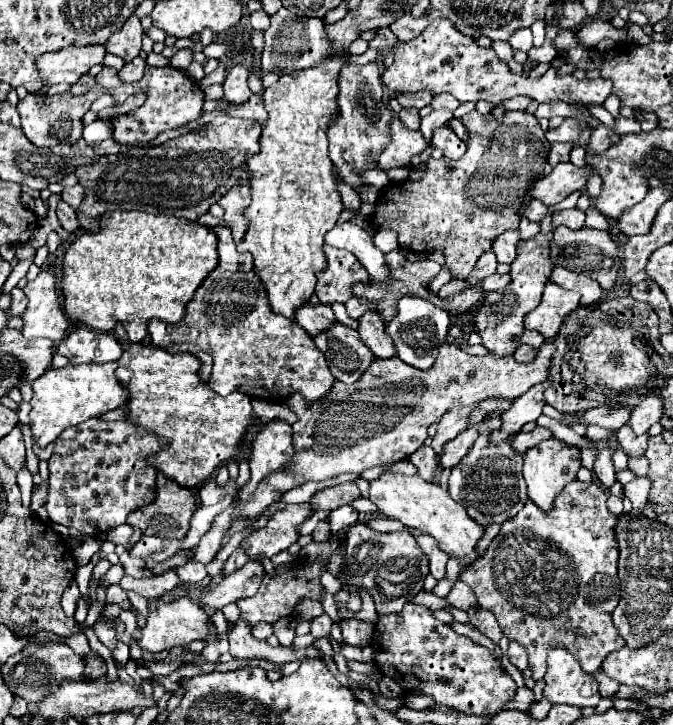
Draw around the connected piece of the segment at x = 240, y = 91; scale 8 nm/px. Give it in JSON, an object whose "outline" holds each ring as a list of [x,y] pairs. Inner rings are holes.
{"outline":[[[233,66],[227,72],[227,78],[223,82],[223,90],[225,90],[225,100],[227,102],[247,102],[251,96],[251,90],[247,86],[249,80],[249,68],[247,66]]]}

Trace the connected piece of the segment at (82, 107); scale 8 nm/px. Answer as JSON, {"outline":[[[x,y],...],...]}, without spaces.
{"outline":[[[99,84],[89,94],[83,94],[83,96],[73,96],[71,92],[53,94],[53,96],[27,94],[17,104],[17,110],[21,114],[21,130],[25,132],[25,136],[29,138],[31,144],[43,146],[43,148],[53,148],[59,142],[77,142],[83,134],[83,116],[85,116],[85,112],[103,94],[109,94],[109,92]]]}

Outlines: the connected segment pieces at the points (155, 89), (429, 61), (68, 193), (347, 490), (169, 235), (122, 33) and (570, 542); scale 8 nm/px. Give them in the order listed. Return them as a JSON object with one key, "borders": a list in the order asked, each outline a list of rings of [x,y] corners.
{"borders":[[[[147,66],[145,76],[135,84],[123,84],[113,68],[103,68],[101,74],[97,76],[97,82],[103,84],[117,98],[117,102],[125,102],[129,96],[133,96],[141,90],[145,90],[149,94],[147,102],[141,108],[137,108],[125,116],[117,116],[113,120],[113,138],[119,144],[151,142],[163,130],[185,126],[187,122],[193,122],[203,114],[203,90],[199,88],[199,84],[193,78],[189,78],[185,72],[181,72],[173,66],[165,66],[165,68]]],[[[441,18],[433,20],[411,42],[397,44],[395,60],[383,72],[381,80],[395,94],[421,92],[421,90],[427,90],[431,94],[449,92],[459,102],[487,100],[493,104],[501,104],[503,100],[513,98],[513,96],[529,96],[529,98],[535,98],[537,102],[579,100],[581,104],[593,106],[593,104],[603,104],[605,98],[611,94],[611,86],[613,86],[611,80],[603,80],[603,78],[577,80],[573,74],[557,76],[557,68],[549,68],[539,80],[513,74],[509,66],[495,56],[493,48],[477,46],[473,38],[457,32],[449,20],[441,20]]],[[[75,184],[75,186],[65,188],[65,190],[61,192],[61,198],[63,198],[71,208],[75,208],[75,210],[79,208],[79,204],[81,204],[83,196],[85,196],[85,190],[81,188],[81,184]]],[[[347,482],[347,484],[335,486],[335,488],[327,488],[327,490],[317,492],[311,498],[311,502],[313,502],[315,512],[319,512],[319,510],[335,510],[339,506],[351,504],[357,498],[361,498],[357,484],[355,482]]],[[[137,210],[107,212],[99,224],[101,230],[97,234],[81,234],[67,248],[63,260],[63,296],[67,316],[99,332],[111,332],[115,324],[121,322],[127,328],[131,342],[143,342],[147,338],[147,324],[153,318],[171,324],[179,322],[185,316],[185,308],[195,296],[199,284],[219,264],[217,236],[213,228],[177,216],[147,214]]],[[[133,14],[125,26],[113,34],[107,42],[107,50],[119,58],[123,58],[125,62],[131,62],[135,56],[141,54],[141,36],[143,36],[143,28],[141,28],[141,20]]],[[[573,480],[561,490],[551,512],[541,512],[531,500],[527,500],[527,506],[501,526],[501,532],[489,544],[485,554],[471,568],[461,572],[459,580],[473,588],[481,608],[495,614],[503,634],[527,648],[533,680],[545,676],[547,652],[555,646],[565,646],[575,652],[581,668],[589,674],[601,668],[601,662],[609,652],[625,646],[625,640],[611,622],[611,612],[619,602],[619,546],[615,540],[615,524],[617,516],[607,508],[607,492],[593,482],[585,484]]]]}

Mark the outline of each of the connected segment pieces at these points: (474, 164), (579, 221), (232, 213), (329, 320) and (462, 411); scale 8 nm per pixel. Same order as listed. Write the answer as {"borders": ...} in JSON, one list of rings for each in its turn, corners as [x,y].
{"borders":[[[[477,110],[465,114],[461,118],[463,126],[469,134],[469,146],[463,158],[459,160],[429,160],[427,172],[421,182],[405,180],[401,184],[391,184],[383,190],[383,196],[377,200],[377,212],[369,216],[375,228],[389,228],[399,234],[399,244],[405,250],[413,252],[431,252],[443,250],[447,258],[447,268],[453,278],[467,278],[473,270],[479,256],[491,250],[493,240],[513,228],[519,228],[521,214],[519,208],[527,200],[529,188],[537,178],[543,176],[543,168],[547,164],[549,142],[545,140],[543,130],[533,114],[525,110],[505,112],[503,118],[495,118],[493,114],[479,114]]],[[[577,208],[555,212],[553,214],[553,228],[557,228],[557,226],[567,226],[571,230],[579,230],[585,226],[585,214]]],[[[235,186],[231,188],[221,200],[221,208],[225,210],[225,220],[231,224],[231,232],[235,242],[243,240],[247,232],[247,218],[245,218],[245,208],[251,204],[251,192],[247,186]]],[[[309,302],[303,304],[297,312],[297,324],[309,334],[309,336],[317,336],[319,332],[325,332],[327,328],[331,328],[331,324],[335,324],[335,316],[333,310],[325,304],[317,304],[311,306]]],[[[471,404],[471,406],[455,406],[451,408],[443,418],[441,422],[437,424],[437,434],[431,442],[431,448],[435,450],[435,456],[437,460],[441,458],[443,454],[443,446],[453,440],[459,432],[465,430],[465,426],[469,424],[469,414],[473,412],[473,408],[477,408],[477,404]]]]}

